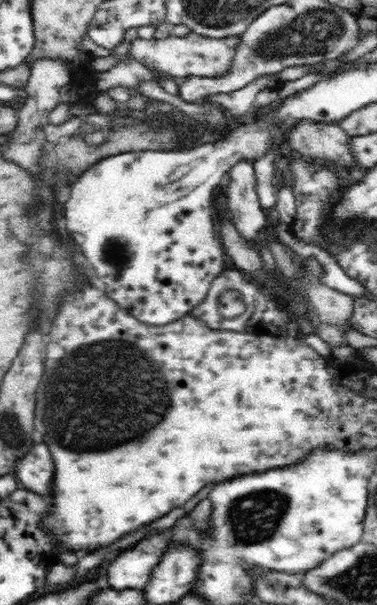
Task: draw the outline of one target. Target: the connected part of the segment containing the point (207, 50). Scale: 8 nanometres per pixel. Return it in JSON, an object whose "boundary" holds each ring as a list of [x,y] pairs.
{"boundary":[[[191,32],[186,37],[168,37],[164,40],[146,41],[137,38],[130,45],[130,53],[137,58],[138,62],[144,63],[146,67],[156,66],[156,68],[168,71],[178,79],[190,74],[210,78],[226,77],[237,61],[238,49],[242,43],[243,37],[241,35],[214,39]]]}

